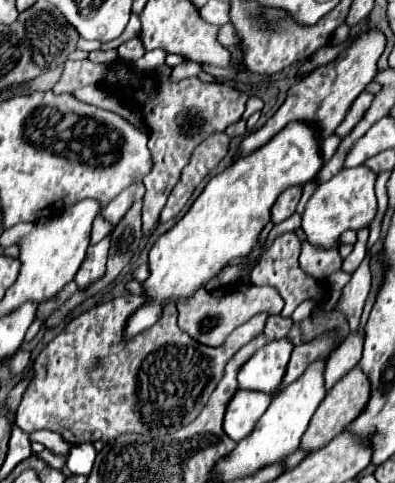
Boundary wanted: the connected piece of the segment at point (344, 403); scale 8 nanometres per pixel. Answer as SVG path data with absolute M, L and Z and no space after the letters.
M355 366L353 372L347 372L347 374L331 388L331 392L327 392L327 396L325 396L323 402L321 402L321 406L319 406L317 412L313 414L313 420L311 420L307 432L303 434L299 448L305 450L307 454L323 448L331 438L339 436L351 420L357 418L357 414L361 412L361 408L365 408L367 400L369 400L369 382L367 382L367 376Z

